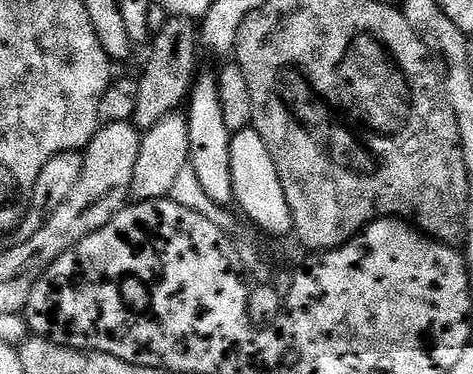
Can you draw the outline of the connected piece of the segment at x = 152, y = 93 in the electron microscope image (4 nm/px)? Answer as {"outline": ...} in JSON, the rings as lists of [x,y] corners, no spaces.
{"outline":[[[169,17],[165,27],[151,39],[151,46],[148,63],[145,64],[144,71],[138,74],[138,108],[131,120],[132,125],[141,132],[152,130],[163,118],[177,113],[189,101],[192,87],[198,77],[197,23],[191,18]]]}

